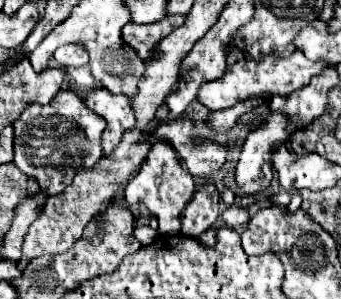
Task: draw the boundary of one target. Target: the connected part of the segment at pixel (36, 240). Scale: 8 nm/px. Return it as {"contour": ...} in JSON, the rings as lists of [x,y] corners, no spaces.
{"contour":[[[132,129],[128,137],[122,137],[116,153],[104,155],[92,169],[84,169],[84,173],[76,173],[72,185],[68,185],[64,193],[56,197],[48,197],[42,215],[30,225],[24,237],[22,257],[16,263],[18,269],[24,269],[34,257],[68,251],[82,237],[84,227],[96,217],[96,213],[102,213],[114,201],[114,195],[118,195],[120,191],[120,181],[126,183],[132,177],[132,173],[144,161],[148,149],[150,149],[150,141],[144,141],[144,133],[140,129]]]}

